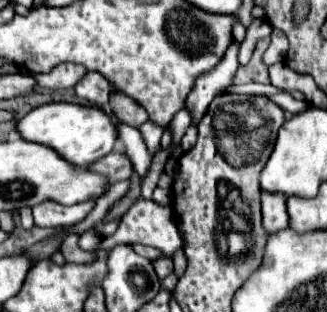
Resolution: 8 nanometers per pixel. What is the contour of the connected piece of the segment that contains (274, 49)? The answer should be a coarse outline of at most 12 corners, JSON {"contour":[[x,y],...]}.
{"contour":[[272,29],[272,43],[262,61],[272,65],[284,61],[288,39],[280,29]]}

